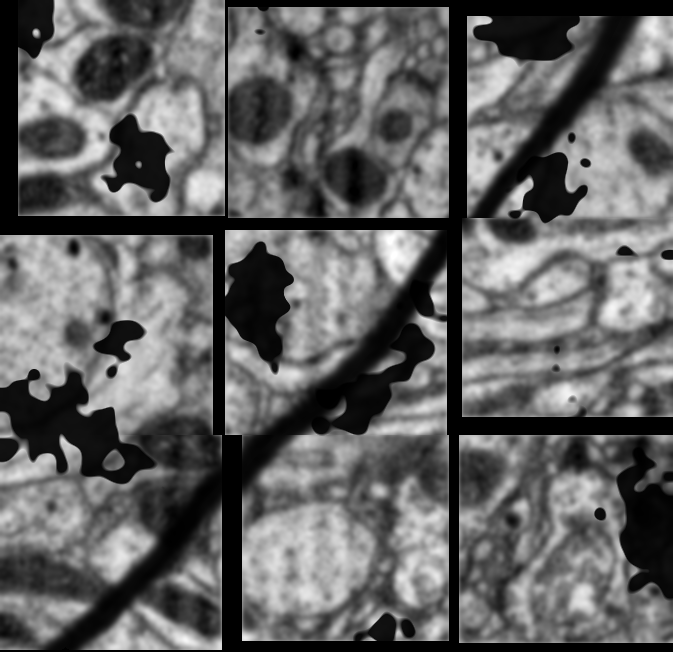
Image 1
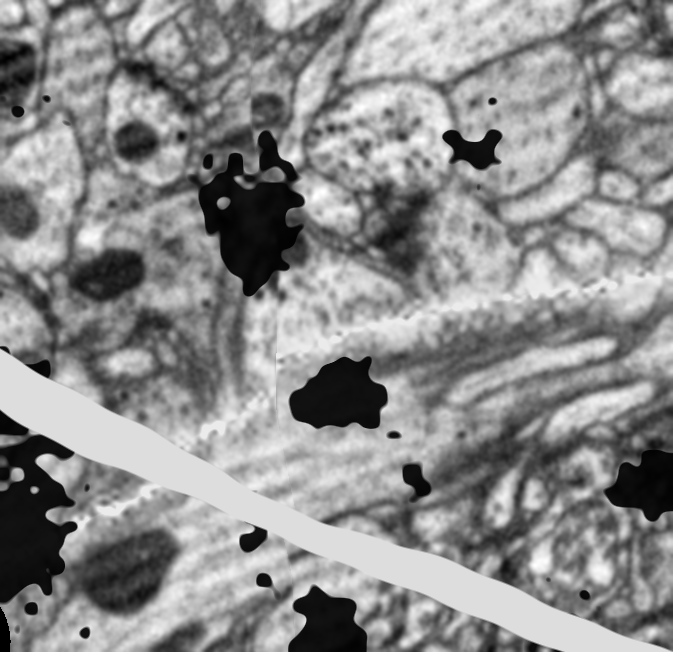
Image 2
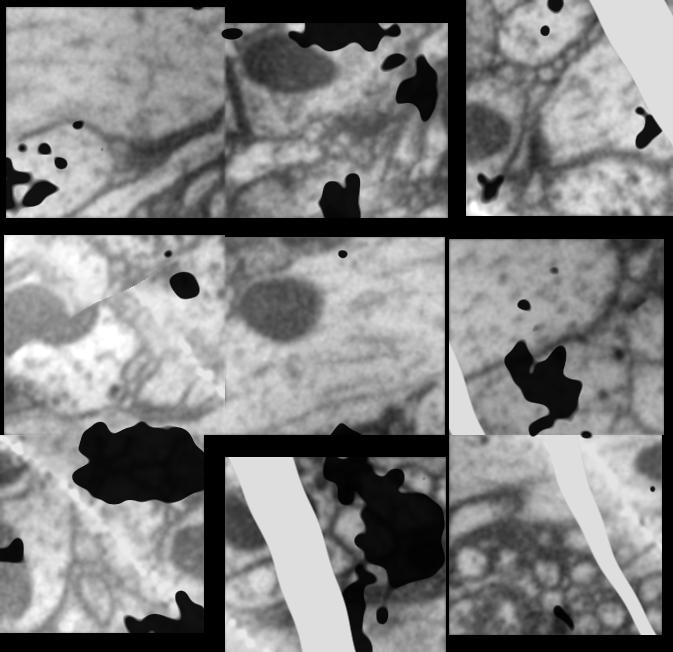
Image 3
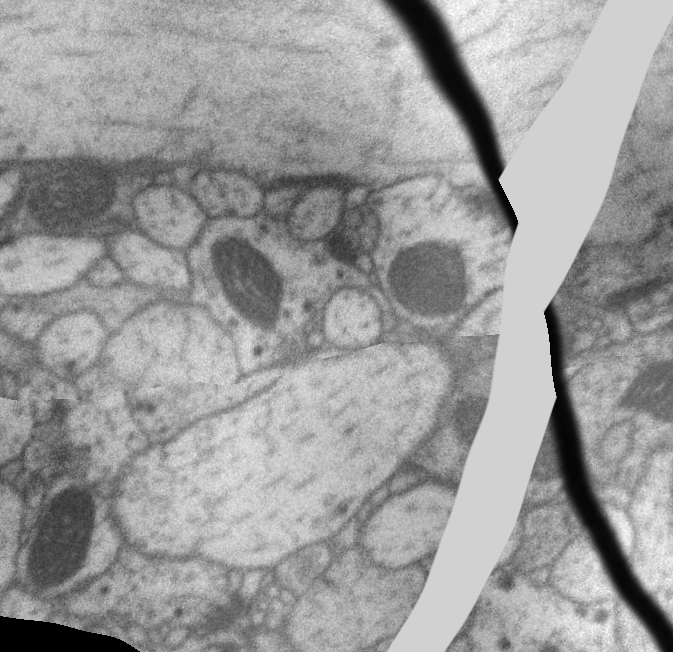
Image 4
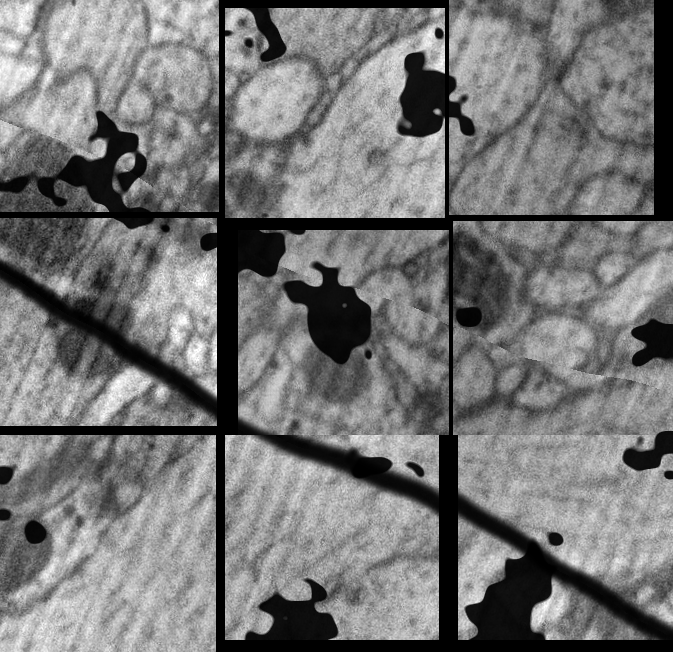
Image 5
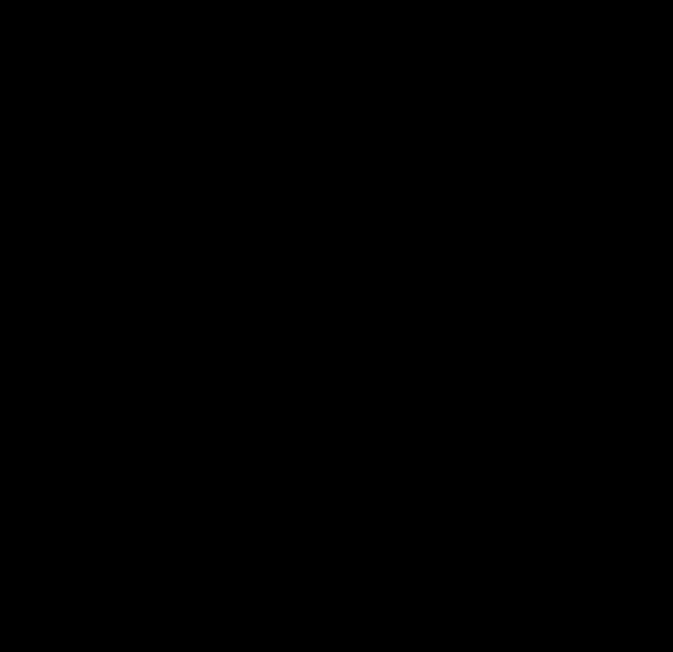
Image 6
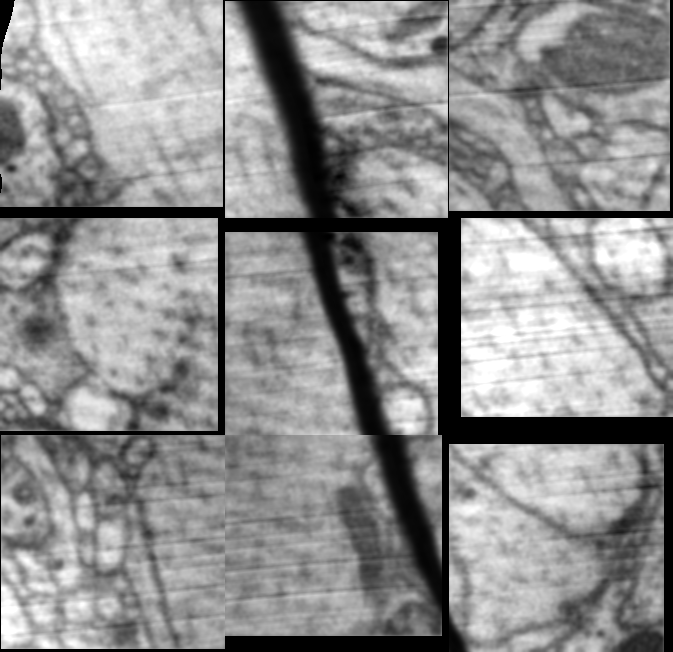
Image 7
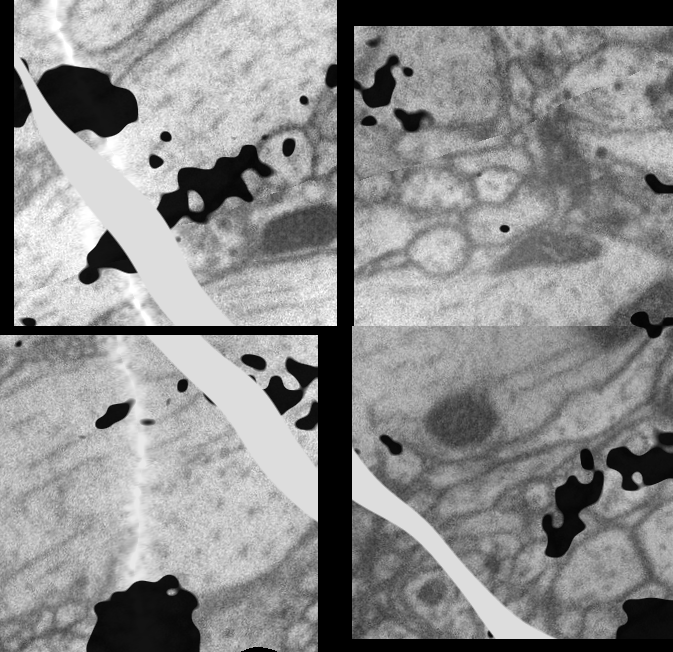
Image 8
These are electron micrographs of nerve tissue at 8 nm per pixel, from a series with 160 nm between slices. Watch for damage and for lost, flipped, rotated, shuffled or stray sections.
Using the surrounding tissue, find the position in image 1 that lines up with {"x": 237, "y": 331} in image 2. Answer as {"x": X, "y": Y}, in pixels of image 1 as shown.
{"x": 316, "y": 338}

